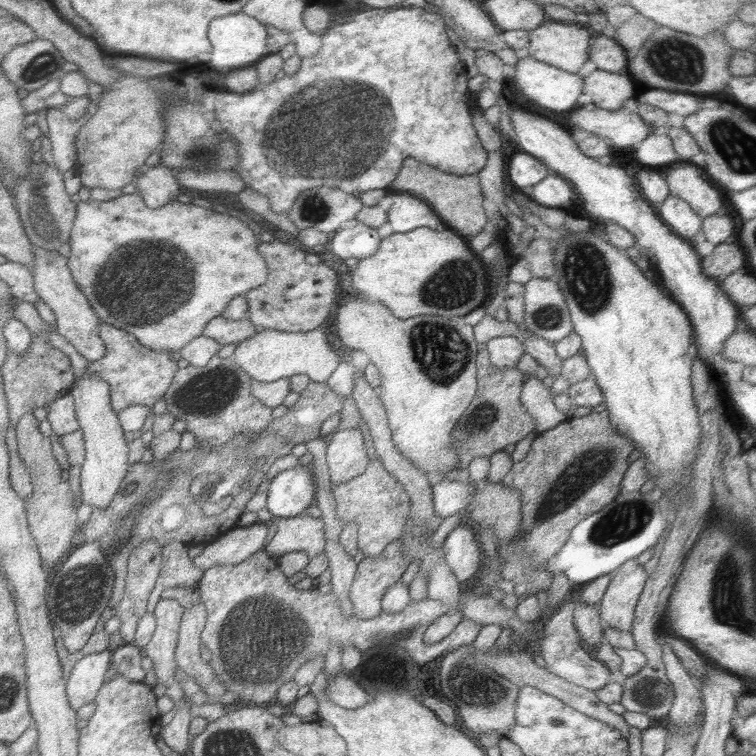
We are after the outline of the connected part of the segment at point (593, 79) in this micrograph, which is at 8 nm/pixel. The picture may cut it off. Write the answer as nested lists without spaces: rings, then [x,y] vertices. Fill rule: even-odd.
[[[593,70],[583,78],[581,92],[591,98],[595,108],[601,110],[619,110],[621,104],[635,94],[639,82],[629,80],[629,74],[611,74],[603,70]]]

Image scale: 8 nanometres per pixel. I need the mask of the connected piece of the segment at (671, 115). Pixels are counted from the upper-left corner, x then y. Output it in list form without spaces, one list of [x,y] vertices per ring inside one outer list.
[[[649,90],[635,100],[637,100],[637,104],[649,104],[649,106],[661,108],[667,114],[669,124],[673,128],[683,128],[683,118],[697,112],[697,104],[701,102],[701,96],[665,92],[665,90]]]

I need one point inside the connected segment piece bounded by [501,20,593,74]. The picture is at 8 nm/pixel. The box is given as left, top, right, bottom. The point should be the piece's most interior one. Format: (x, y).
(566, 46)

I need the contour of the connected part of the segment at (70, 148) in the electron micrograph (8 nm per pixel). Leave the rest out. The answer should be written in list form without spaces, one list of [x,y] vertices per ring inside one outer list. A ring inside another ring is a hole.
[[[47,108],[45,114],[47,120],[47,130],[49,130],[49,142],[53,148],[53,160],[55,160],[55,168],[65,174],[67,170],[71,170],[77,164],[77,148],[75,148],[75,138],[81,130],[83,120],[71,122],[63,110],[59,108]]]

